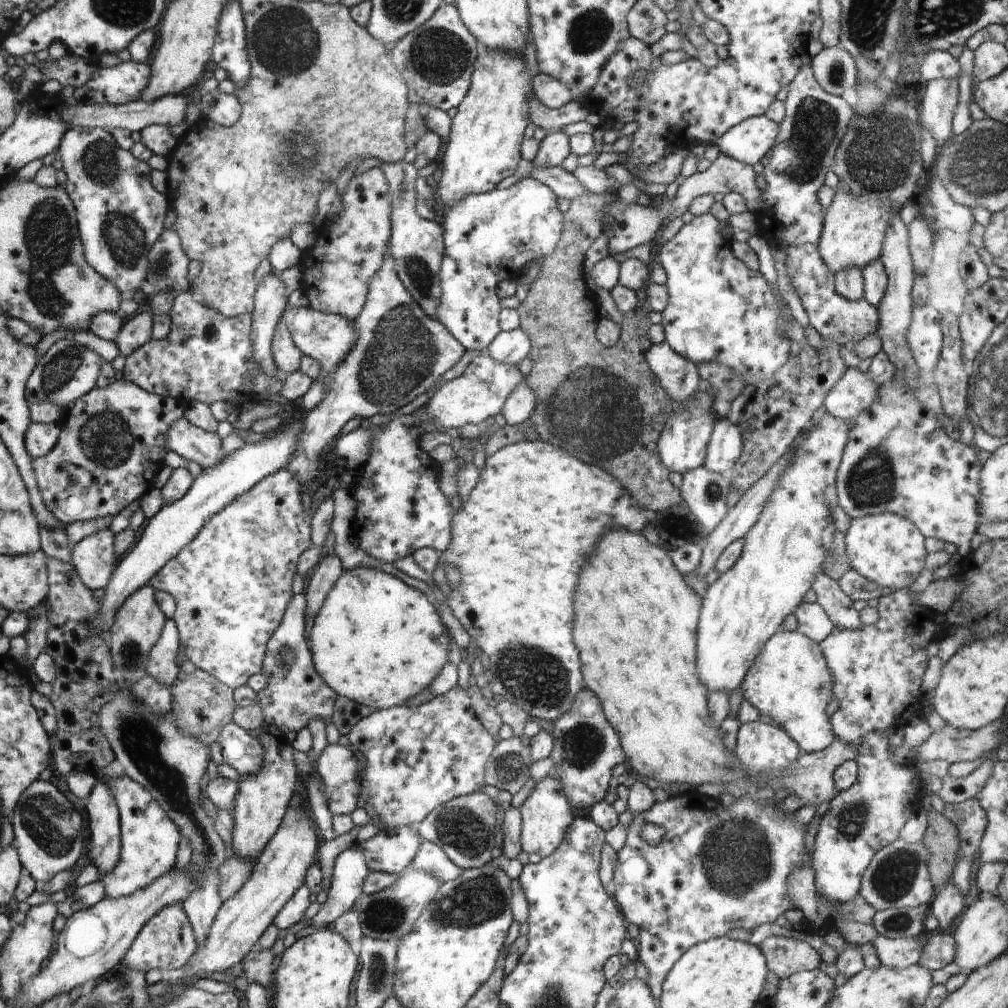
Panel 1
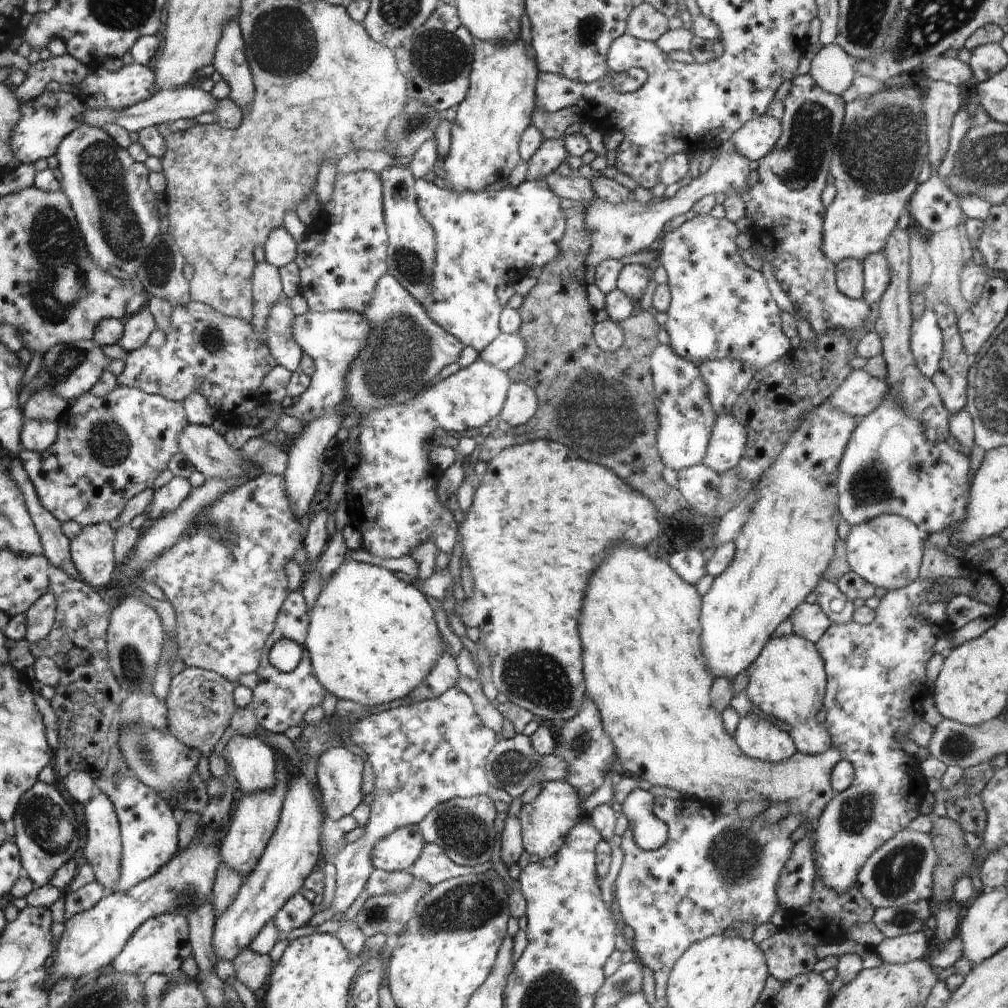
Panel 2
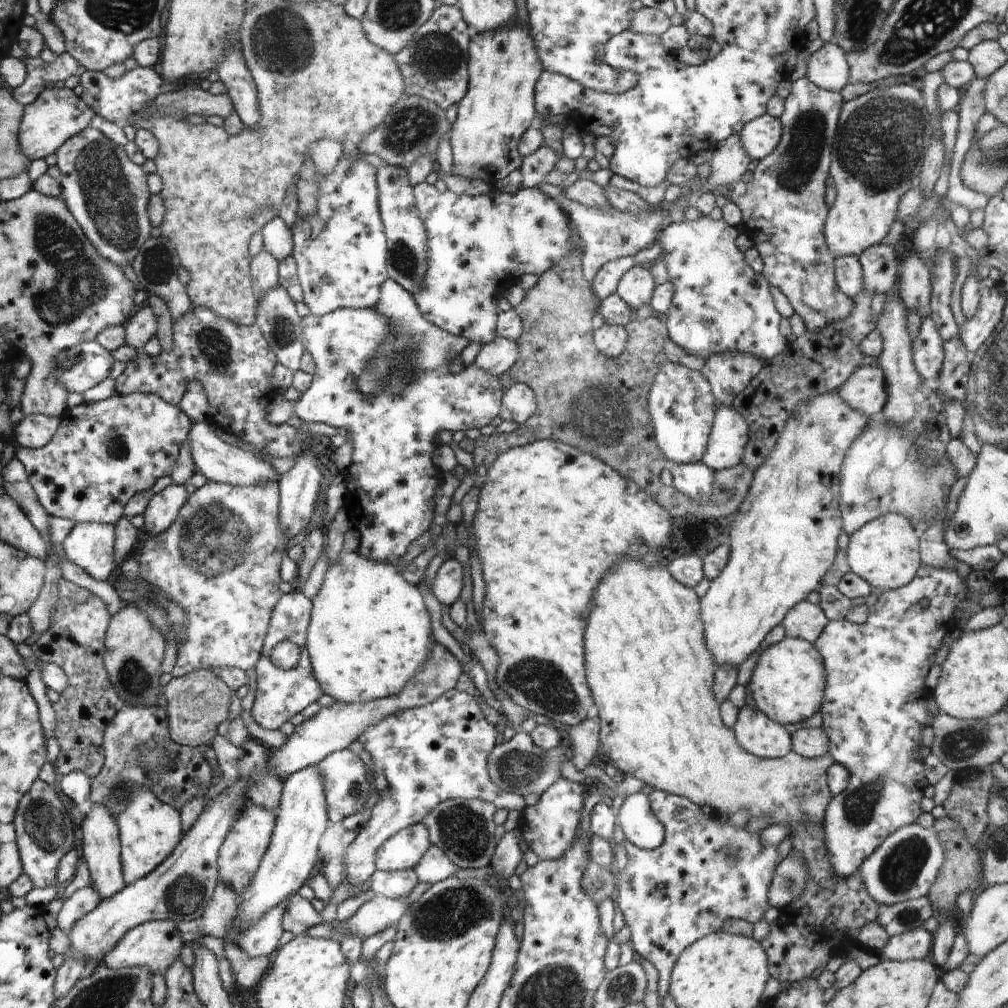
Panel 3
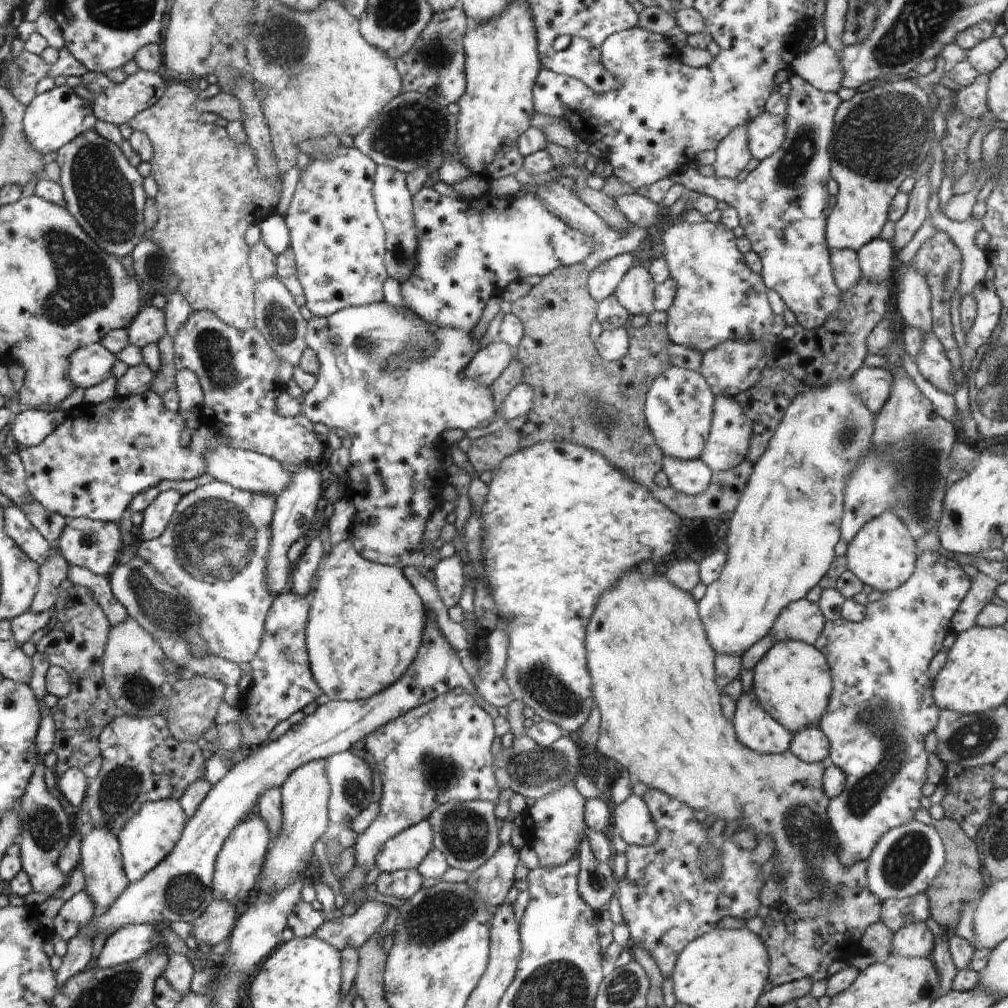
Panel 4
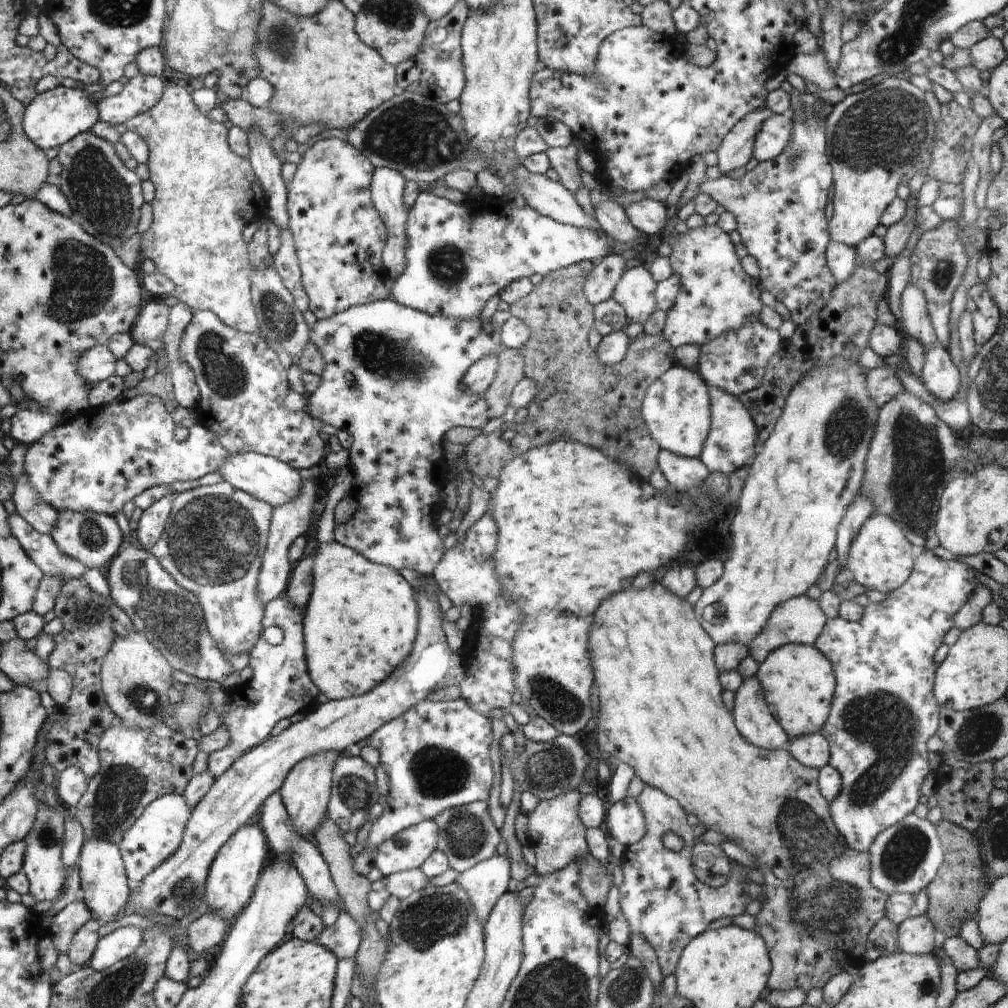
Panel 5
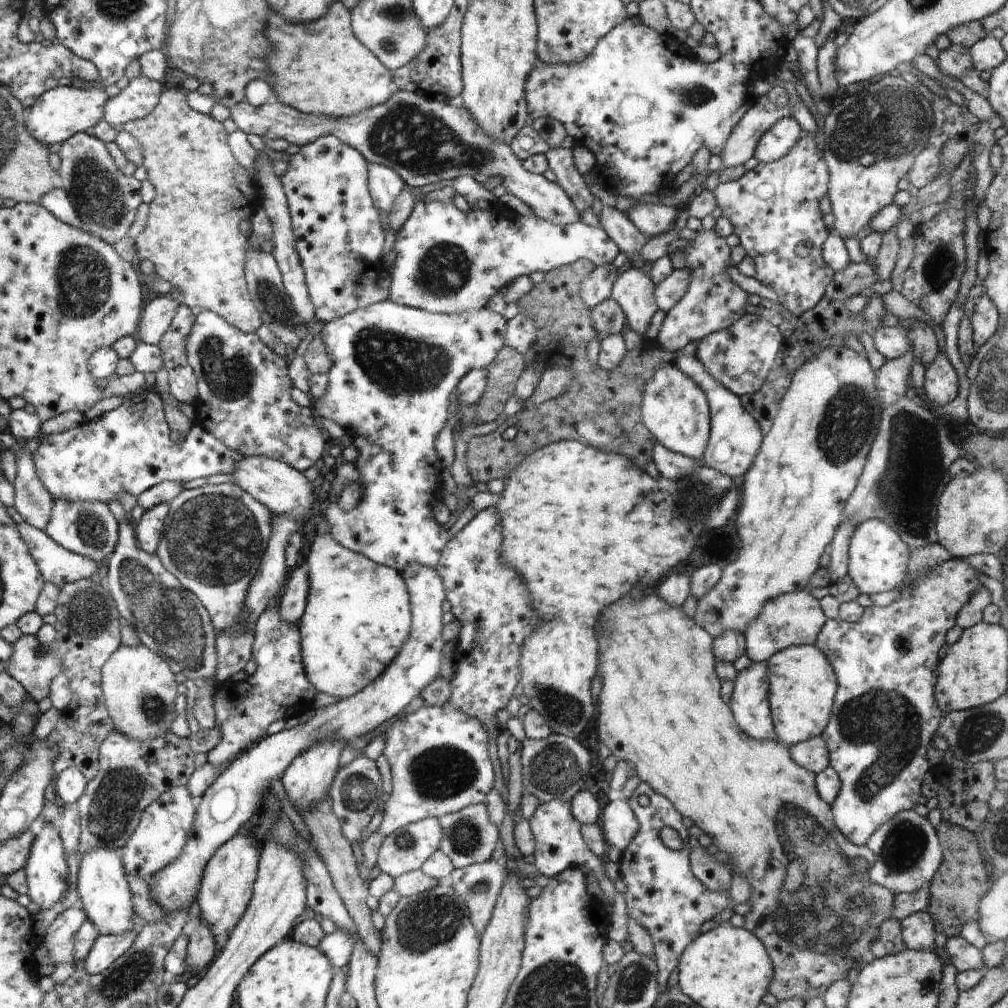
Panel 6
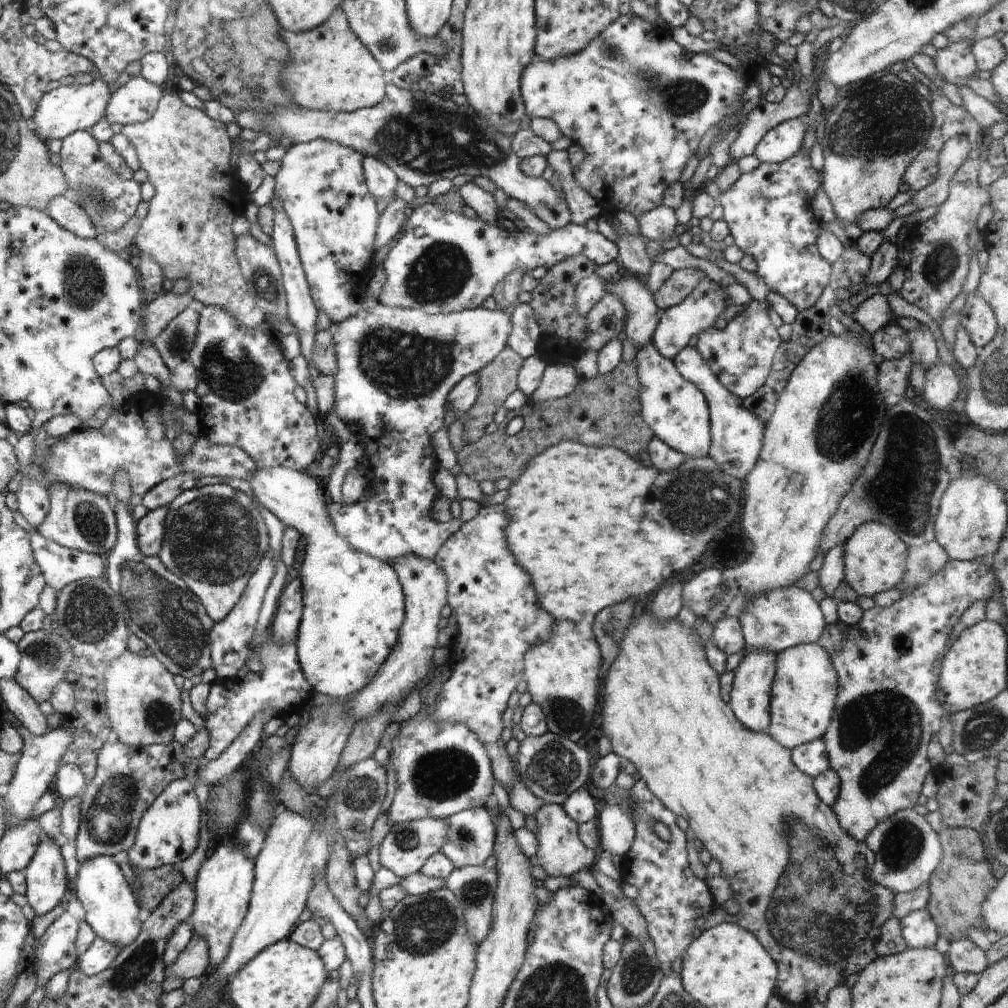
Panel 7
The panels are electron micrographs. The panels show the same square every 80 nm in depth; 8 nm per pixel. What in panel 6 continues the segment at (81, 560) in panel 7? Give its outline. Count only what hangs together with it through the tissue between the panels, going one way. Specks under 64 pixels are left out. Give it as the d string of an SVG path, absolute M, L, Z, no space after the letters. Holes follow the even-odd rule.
M23 522L19 524L19 533L22 534L41 573L45 575L46 582L55 584L59 589L71 582L90 579L98 574L96 561L86 555L66 550L45 531Z

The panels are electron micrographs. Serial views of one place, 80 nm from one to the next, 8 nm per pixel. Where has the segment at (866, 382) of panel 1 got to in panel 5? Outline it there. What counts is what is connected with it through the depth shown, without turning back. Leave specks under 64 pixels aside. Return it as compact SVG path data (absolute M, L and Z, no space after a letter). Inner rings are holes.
M876 367L867 372L867 389L876 405L881 407L904 390L896 368Z

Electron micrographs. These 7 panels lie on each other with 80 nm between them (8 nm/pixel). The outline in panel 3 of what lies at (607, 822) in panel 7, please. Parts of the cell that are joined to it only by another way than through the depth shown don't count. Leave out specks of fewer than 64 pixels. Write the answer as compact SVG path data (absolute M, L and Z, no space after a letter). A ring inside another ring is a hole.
M645 793L630 794L624 799L619 808L618 824L626 840L646 850L658 848L665 837L665 828L654 816Z

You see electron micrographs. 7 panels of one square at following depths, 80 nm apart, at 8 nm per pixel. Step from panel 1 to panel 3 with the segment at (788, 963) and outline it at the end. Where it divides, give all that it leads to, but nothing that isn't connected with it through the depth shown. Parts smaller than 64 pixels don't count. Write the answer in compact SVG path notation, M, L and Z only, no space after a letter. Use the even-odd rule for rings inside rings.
M627 560L619 563L616 570L612 570L610 574L606 573L603 581L596 587L595 595L593 596L593 604L588 617L586 628L584 629L584 648L585 648L585 675L588 686L591 690L591 695L596 706L599 710L599 740L601 743L600 751L604 752L612 762L618 765L620 776L633 775L638 780L650 784L654 789L662 789L668 794L680 795L681 797L690 799L695 805L711 806L714 814L719 817L728 817L736 812L738 808L746 808L750 812L751 817L770 816L772 824L784 824L790 828L789 836L792 838L791 852L795 857L801 858L806 865L807 875L804 881L801 893L792 901L789 902L784 908L778 909L780 915L777 921L770 923L769 932L764 936L760 942L762 948L766 951L768 957L768 972L772 978L776 978L782 985L793 984L803 979L811 978L816 970L823 972L826 968L827 962L834 956L843 955L849 950L849 946L855 945L859 930L866 923L875 922L878 916L879 904L868 894L866 885L862 880L861 870L858 868L855 873L850 874L849 877L842 878L835 875L833 871L830 857L827 849L827 840L824 830L825 810L832 798L828 783L827 783L827 770L833 762L832 755L828 752L820 758L809 759L797 755L794 751L790 751L781 757L775 759L767 759L764 757L757 757L756 755L747 753L735 739L735 732L733 729L728 728L723 724L721 719L721 712L719 709L719 702L713 693L713 684L715 681L715 670L717 665L713 659L712 653L706 646L704 638L704 625L700 614L700 601L701 599L696 595L693 589L684 586L678 582L671 574L667 567L658 564L655 567L646 567L642 564L641 560ZM772 784L776 788L776 792L784 792L786 796L772 796L774 800L774 808L770 808L768 796L764 796L764 786ZM750 790L754 790L756 800L762 800L766 810L772 812L754 812L750 810Z

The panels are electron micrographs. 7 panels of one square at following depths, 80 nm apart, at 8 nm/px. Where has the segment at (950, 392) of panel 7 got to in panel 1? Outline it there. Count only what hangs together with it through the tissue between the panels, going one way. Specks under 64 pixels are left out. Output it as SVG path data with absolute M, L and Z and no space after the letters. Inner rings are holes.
M913 305L907 341L919 368L932 372L942 350L941 314L930 305Z

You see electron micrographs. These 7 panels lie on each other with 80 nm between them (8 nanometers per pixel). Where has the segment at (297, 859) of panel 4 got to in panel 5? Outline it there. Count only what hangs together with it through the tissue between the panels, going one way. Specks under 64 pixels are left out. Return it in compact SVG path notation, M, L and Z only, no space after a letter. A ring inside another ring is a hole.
M330 751L306 757L305 760L293 766L293 770L287 775L279 790L282 802L294 828L305 839L307 839L306 834L314 834L328 816L329 798L333 792L333 770L339 756L339 752Z

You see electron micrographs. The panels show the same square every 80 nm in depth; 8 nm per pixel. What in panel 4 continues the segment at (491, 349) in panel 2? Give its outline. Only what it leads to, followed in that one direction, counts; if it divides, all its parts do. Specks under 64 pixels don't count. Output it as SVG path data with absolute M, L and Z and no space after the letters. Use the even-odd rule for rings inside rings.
M495 338L485 348L481 348L472 357L465 368L465 376L475 380L478 384L490 387L509 365L514 350L500 338Z

